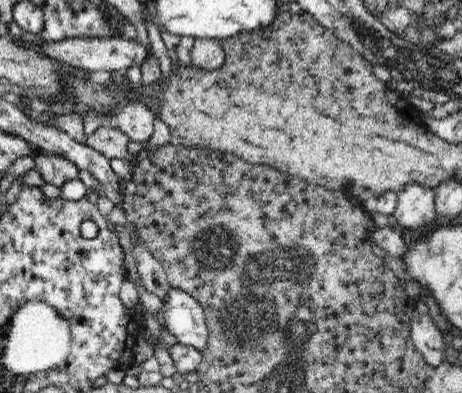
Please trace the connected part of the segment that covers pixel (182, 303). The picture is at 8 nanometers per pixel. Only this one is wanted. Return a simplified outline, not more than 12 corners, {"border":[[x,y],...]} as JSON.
{"border":[[171,287],[163,300],[165,326],[180,344],[208,346],[203,307]]}

